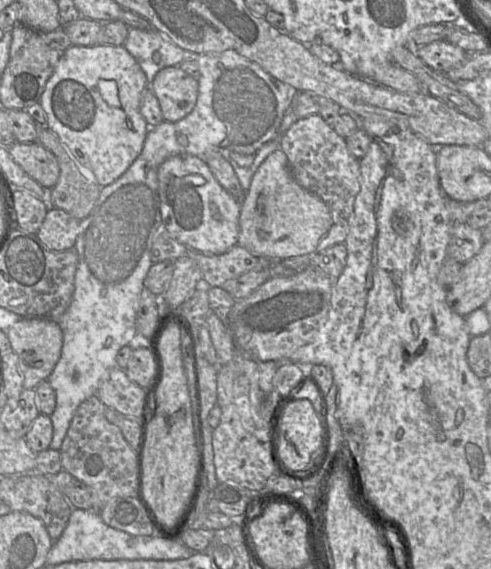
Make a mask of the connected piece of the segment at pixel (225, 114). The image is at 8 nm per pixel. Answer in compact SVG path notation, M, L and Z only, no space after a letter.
M129 28L123 45L146 74L149 88L161 69L179 66L185 60L196 60L200 71L197 79L198 97L193 110L183 119L176 122L163 121L157 126L149 127L141 154L116 181L101 187L100 196L90 215L80 221L74 246L78 255L74 292L69 307L57 319L63 332L63 344L60 358L47 379L56 394L56 407L50 415L53 436L49 449L52 450L60 449L79 405L95 395L110 370L117 367L118 351L123 346L134 344L138 339L136 316L139 296L153 264L151 258L153 243L157 233L163 230L158 192L160 165L172 156L187 154L205 158L207 153L218 152L231 164L242 188L247 192L258 167L267 156L280 148L281 123L295 94L299 93L233 49L220 53L195 53L180 48L153 28L148 30Z

